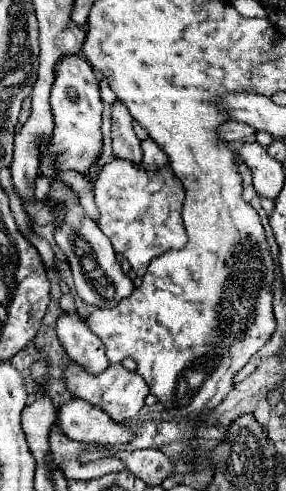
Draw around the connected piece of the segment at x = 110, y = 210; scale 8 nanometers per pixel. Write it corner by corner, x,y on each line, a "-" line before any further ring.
119,158
103,166
95,184
95,204
101,216
99,226
115,252
129,260
137,276
143,276
151,258
163,254
163,250
185,246
187,234
181,220
183,198
185,190
175,182
169,166
161,174
145,174
143,166
133,166

